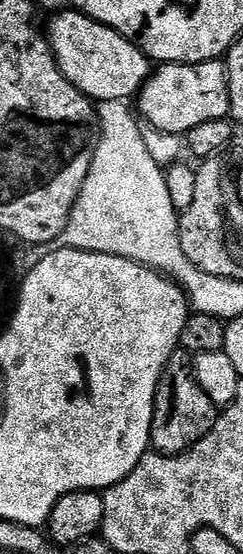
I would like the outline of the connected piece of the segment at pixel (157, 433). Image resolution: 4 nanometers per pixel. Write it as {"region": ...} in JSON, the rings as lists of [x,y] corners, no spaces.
{"region":[[[183,349],[176,351],[163,370],[163,379],[159,382],[155,398],[155,428],[151,430],[154,450],[165,455],[180,455],[211,432],[220,414],[220,408],[216,407],[209,393],[205,393],[195,376],[192,356]]]}

